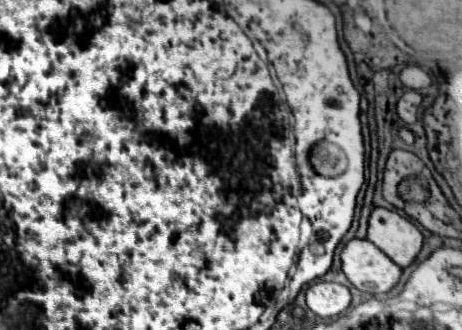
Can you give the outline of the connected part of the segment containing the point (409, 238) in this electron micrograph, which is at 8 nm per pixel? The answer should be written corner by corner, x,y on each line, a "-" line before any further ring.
383,207
373,209
367,239
401,267
409,267
423,247
421,229
405,215

